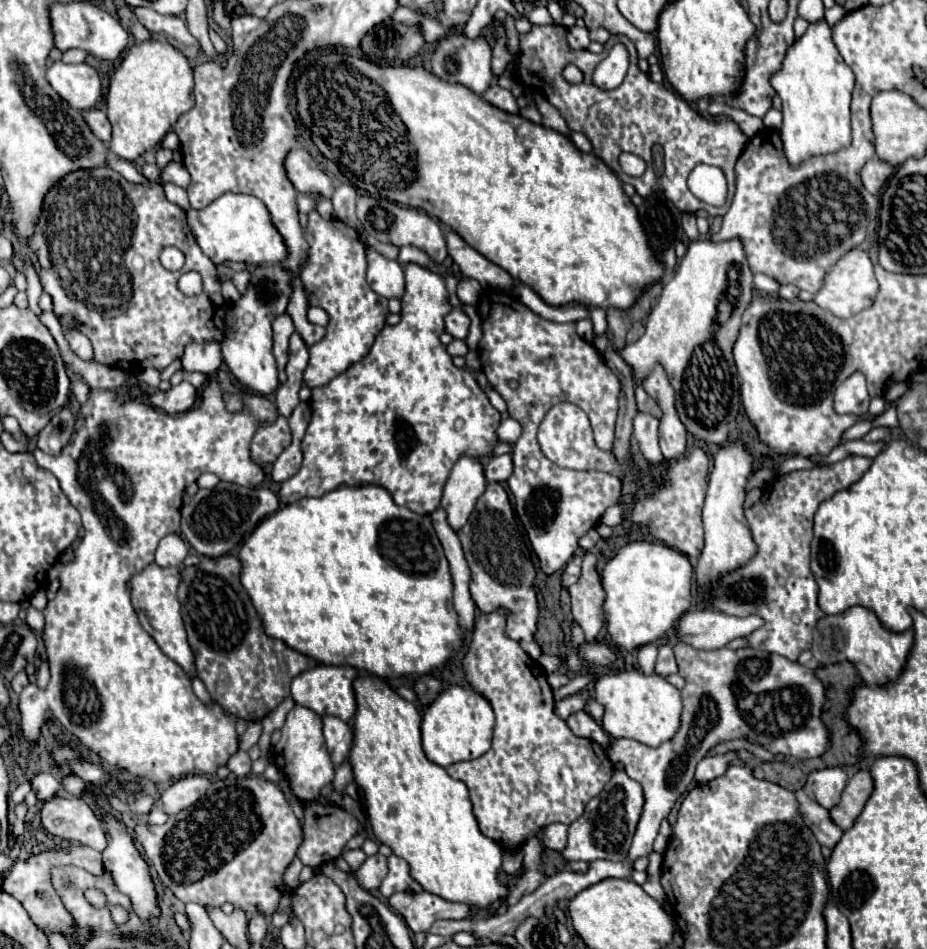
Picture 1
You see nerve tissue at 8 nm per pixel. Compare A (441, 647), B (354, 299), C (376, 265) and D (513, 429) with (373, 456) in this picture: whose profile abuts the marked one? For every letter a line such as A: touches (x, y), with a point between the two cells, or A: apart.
A: touches (360, 486)
B: touches (352, 364)
C: touches (404, 282)
D: touches (496, 430)

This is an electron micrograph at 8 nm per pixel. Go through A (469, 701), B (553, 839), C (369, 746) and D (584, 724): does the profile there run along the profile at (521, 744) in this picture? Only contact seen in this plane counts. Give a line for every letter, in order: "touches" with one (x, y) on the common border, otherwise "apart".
A: touches (492, 728)
B: touches (551, 823)
C: touches (472, 810)
D: touches (583, 736)

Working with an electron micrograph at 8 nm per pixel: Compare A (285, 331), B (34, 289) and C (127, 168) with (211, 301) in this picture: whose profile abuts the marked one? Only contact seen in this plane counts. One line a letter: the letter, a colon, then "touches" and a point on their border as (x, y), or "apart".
A: apart
B: touches (40, 282)
C: touches (125, 178)

